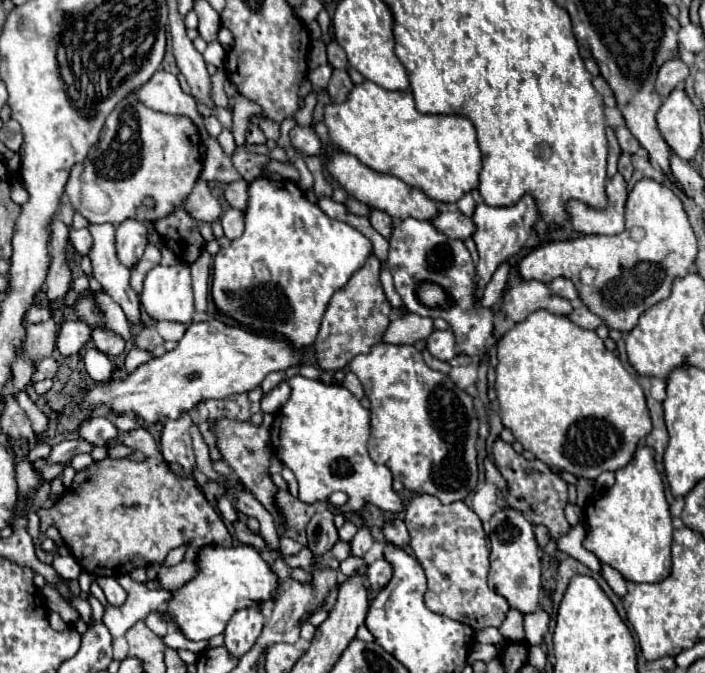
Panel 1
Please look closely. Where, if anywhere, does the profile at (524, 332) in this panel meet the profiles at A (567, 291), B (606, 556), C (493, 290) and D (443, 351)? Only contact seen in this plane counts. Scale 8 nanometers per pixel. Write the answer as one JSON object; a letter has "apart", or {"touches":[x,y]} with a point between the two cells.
{"A":"apart","B":{"touches":[631,459]},"C":"apart","D":"apart"}

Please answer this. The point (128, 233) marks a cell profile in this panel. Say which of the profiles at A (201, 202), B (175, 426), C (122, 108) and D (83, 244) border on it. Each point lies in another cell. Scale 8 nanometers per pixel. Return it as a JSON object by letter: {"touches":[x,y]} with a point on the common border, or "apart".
{"A":"apart","B":"apart","C":{"touches":[132,219]},"D":"apart"}

